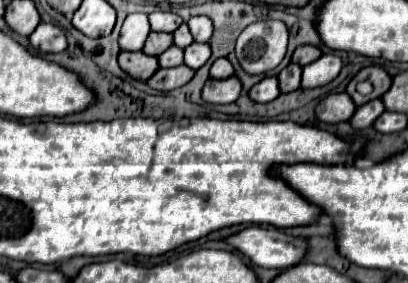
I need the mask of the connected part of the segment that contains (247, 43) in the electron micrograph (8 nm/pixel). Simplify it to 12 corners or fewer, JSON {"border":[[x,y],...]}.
{"border":[[256,20],[238,36],[236,58],[248,74],[282,62],[288,28]]}

